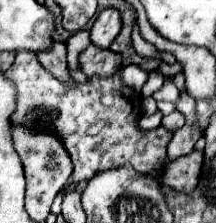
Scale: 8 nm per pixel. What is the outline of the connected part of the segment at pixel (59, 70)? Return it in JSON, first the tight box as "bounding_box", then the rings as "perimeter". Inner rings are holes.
{"bounding_box":[36,44,70,82],"perimeter":[[[54,44],[50,46],[50,50],[44,50],[42,54],[36,54],[38,62],[56,78],[60,78],[62,82],[70,82],[70,74],[68,74],[68,64],[66,64],[66,46],[64,44]]]}

